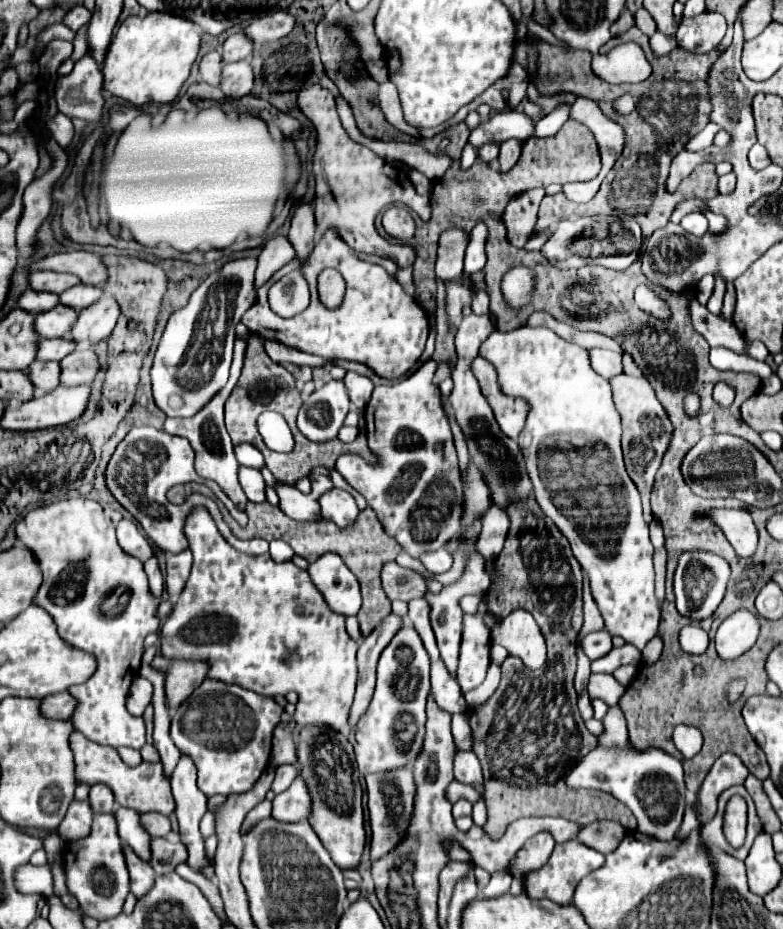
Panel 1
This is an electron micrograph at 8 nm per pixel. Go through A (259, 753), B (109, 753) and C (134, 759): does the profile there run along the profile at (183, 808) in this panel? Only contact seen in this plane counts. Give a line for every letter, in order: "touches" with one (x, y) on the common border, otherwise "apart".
A: touches (196, 774)
B: touches (172, 795)
C: apart

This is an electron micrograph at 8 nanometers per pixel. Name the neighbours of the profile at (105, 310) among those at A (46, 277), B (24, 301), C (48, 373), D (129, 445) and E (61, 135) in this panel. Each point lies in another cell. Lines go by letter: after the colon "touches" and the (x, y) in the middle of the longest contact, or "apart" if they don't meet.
A: apart
B: apart
C: apart
D: apart
E: apart

